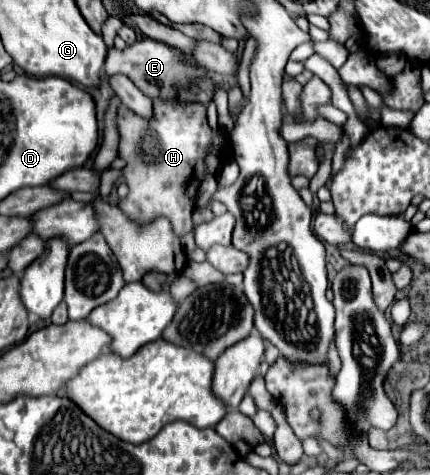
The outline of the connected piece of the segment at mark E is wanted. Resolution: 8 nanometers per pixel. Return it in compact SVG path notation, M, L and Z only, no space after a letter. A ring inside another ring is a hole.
M147 37L141 41L135 41L133 45L127 45L125 49L111 47L107 51L107 59L105 59L105 73L107 75L115 75L115 73L127 75L151 99L155 99L155 97L175 99L175 97L179 97L183 85L187 85L193 75L201 75L195 67L183 63L179 59L179 55L175 53L175 49L171 49L169 45L165 45L161 41L153 41Z

